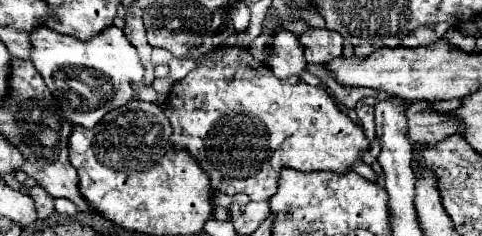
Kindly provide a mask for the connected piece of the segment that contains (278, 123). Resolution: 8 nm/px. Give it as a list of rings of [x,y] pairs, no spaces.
[[[229,37],[229,39],[225,41],[225,45],[229,45],[229,49],[227,49],[227,55],[223,57],[223,61],[217,61],[217,63],[215,63],[215,61],[201,61],[201,63],[197,65],[197,69],[193,69],[185,79],[181,79],[181,81],[177,81],[177,83],[173,85],[171,95],[169,95],[169,99],[167,99],[167,103],[165,103],[165,115],[167,115],[167,119],[171,121],[171,127],[173,127],[173,139],[171,139],[171,143],[175,143],[175,147],[189,149],[191,155],[195,155],[195,157],[201,161],[203,169],[205,169],[205,171],[209,173],[209,177],[211,177],[211,185],[213,185],[217,191],[227,193],[227,195],[245,193],[245,195],[249,195],[251,201],[265,201],[265,199],[271,199],[271,197],[275,195],[275,189],[277,189],[277,183],[279,183],[279,171],[281,171],[281,169],[295,169],[295,171],[305,171],[305,173],[307,173],[307,171],[331,171],[331,173],[341,173],[341,175],[347,173],[347,171],[351,171],[351,167],[361,161],[361,155],[363,155],[365,151],[369,151],[369,139],[367,139],[367,135],[363,133],[363,129],[361,129],[355,121],[351,121],[351,119],[337,107],[337,103],[333,101],[331,93],[329,93],[327,89],[323,89],[323,87],[311,87],[311,85],[307,85],[307,83],[305,83],[303,79],[299,79],[299,77],[277,79],[267,65],[263,65],[261,61],[255,61],[253,55],[251,55],[247,49],[233,47],[233,43],[235,43],[233,37]]]

